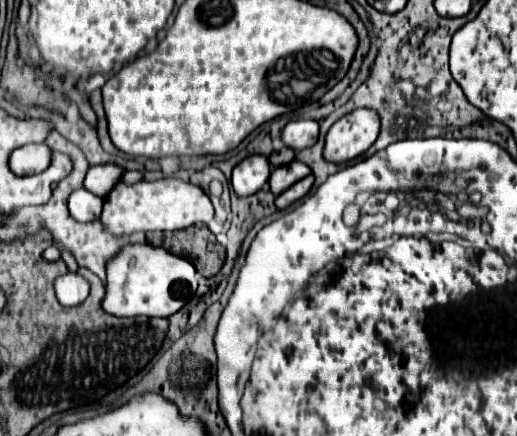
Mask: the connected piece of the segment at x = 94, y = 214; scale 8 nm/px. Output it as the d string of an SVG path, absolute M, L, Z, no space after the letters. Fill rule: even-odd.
M80 188L70 194L68 208L70 208L70 214L74 220L92 222L92 220L98 220L102 214L102 200L98 200L86 188Z

